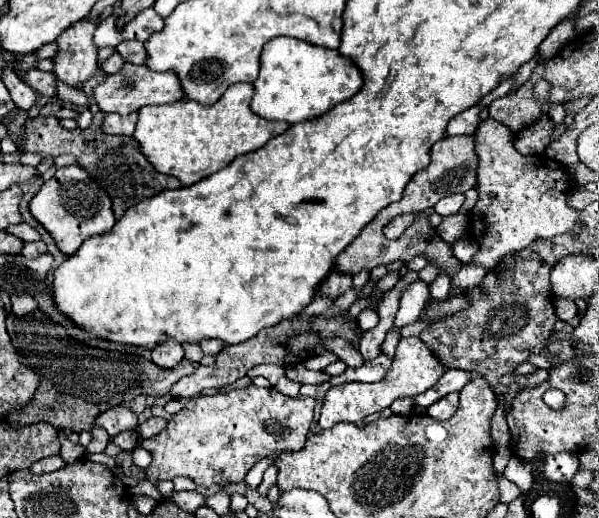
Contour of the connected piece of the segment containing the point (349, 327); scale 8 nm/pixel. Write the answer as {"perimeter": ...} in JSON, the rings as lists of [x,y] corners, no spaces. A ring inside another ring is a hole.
{"perimeter":[[[345,314],[335,316],[331,320],[321,318],[321,316],[313,316],[313,318],[291,318],[291,320],[283,320],[281,324],[273,326],[273,328],[265,328],[261,330],[255,338],[243,342],[243,344],[235,344],[235,346],[225,346],[221,350],[221,354],[217,354],[215,358],[215,366],[199,366],[193,374],[183,376],[177,384],[171,386],[169,394],[173,398],[193,398],[199,396],[203,388],[221,388],[225,384],[233,384],[237,378],[243,378],[247,374],[249,368],[257,366],[257,364],[277,364],[277,366],[295,366],[305,362],[307,356],[313,354],[323,354],[323,346],[321,340],[323,338],[331,338],[331,336],[341,336],[349,342],[353,342],[355,338],[361,338],[361,328],[355,322],[347,322]]]}

